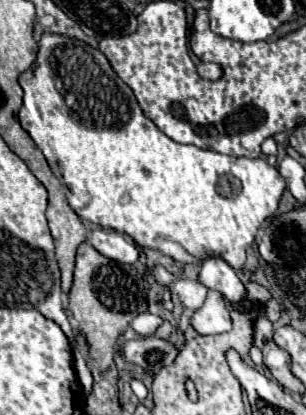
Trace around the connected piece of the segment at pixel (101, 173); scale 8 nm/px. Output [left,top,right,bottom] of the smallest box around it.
[19,34,285,270]

